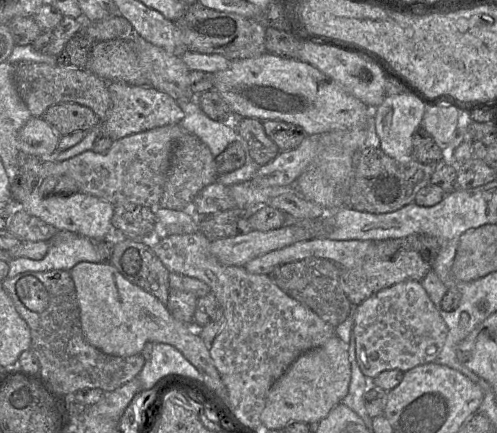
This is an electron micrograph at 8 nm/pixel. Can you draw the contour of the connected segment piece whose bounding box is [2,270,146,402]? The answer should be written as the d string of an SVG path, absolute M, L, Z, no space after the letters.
M69 271L23 272L13 278L5 278L2 286L11 298L16 311L30 329L30 349L39 361L39 375L61 402L68 401L75 392L82 389L97 388L112 392L140 374L146 362L141 354L128 357L113 356L103 353L87 342L82 332L75 285Z

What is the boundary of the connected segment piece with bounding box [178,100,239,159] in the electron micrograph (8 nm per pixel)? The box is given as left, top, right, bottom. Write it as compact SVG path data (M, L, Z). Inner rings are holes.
M197 100L178 101L178 104L185 114L179 124L203 141L215 159L230 143L239 139L232 122L218 122L209 118Z

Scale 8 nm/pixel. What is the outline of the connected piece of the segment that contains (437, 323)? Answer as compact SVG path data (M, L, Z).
M415 280L403 281L378 291L374 295L364 300L361 304L354 307L353 315L354 315L354 322L353 322L352 335L355 341L356 360L363 374L369 379L373 379L379 373L386 370L399 369L402 372L406 372L407 370L414 368L418 365L435 362L443 348L448 333L448 328L444 320L441 318L438 310L432 303L431 299L429 298L428 294L422 287L421 283Z

